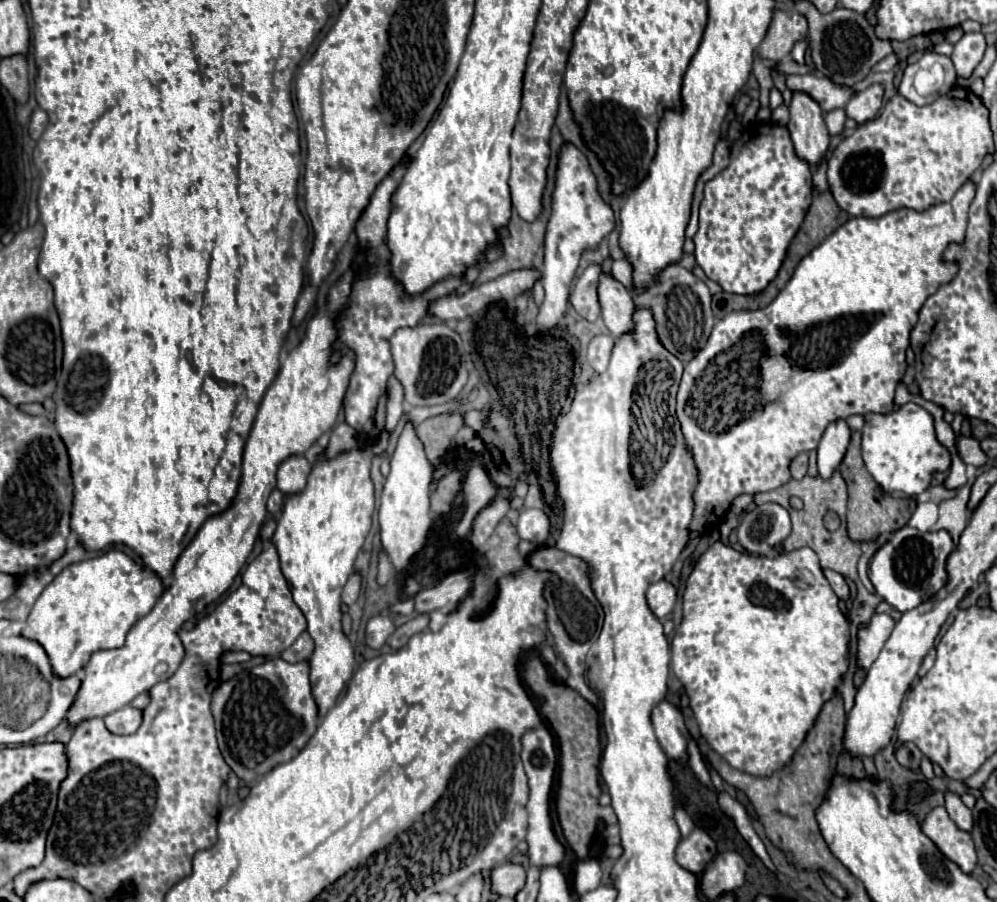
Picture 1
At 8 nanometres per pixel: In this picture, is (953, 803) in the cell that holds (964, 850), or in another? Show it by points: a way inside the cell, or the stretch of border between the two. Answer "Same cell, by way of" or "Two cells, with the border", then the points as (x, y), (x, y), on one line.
Two cells, with the border (945, 806), (957, 828), (971, 833)

